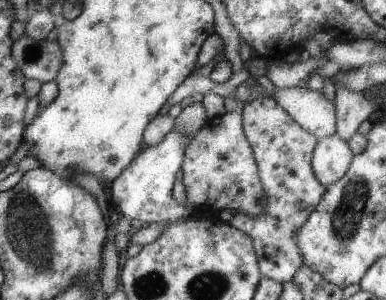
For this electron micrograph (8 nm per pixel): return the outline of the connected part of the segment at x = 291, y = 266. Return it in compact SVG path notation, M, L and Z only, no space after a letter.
M270 96L247 101L240 111L267 196L265 210L257 218L237 211L230 223L253 238L263 276L287 284L304 265L303 252L295 242L295 232L309 220L327 192L327 187L319 182L312 163L320 140L311 131L305 130L288 110Z

